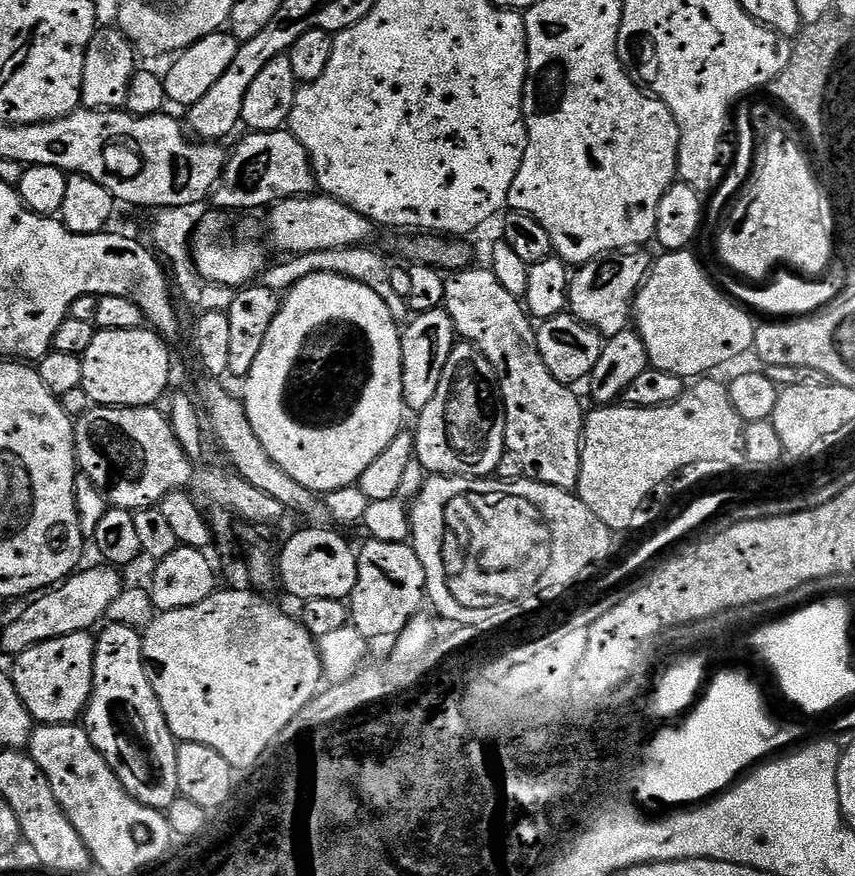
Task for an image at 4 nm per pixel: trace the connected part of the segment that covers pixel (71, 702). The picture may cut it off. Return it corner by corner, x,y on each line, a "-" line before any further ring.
91,631
78,634
66,634
62,638
54,638
50,642
42,642
20,656
15,657
10,675
17,688
18,697
25,704
26,710
33,721
40,724
71,724
79,721
88,706
88,699
92,696
92,679
94,678
94,654
96,641

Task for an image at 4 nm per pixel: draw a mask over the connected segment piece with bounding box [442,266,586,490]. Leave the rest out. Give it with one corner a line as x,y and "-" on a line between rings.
469,266
462,272
451,273
445,279
442,307
450,314
457,337
476,345
492,367
504,413
505,449
518,454
518,462
522,462
527,479
559,488
575,489
580,483
580,446
586,408
580,405
579,398
572,393
575,391
569,385
558,382
558,378
554,378
554,374
550,374
550,370
542,362
536,346
534,324
523,303
514,294
510,294
510,290
502,287
502,282
498,282
491,267
476,267

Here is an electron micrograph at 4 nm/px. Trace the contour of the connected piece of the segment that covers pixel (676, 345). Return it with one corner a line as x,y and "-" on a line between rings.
691,251
664,252
661,260
655,261
649,271
648,279
640,287
634,301
634,328
644,341
644,349
648,355
649,365
658,370
666,370
666,374
685,378
704,378
715,368
736,360
753,351
752,343
756,333
756,324
747,316
739,303
731,304
714,285
708,281
706,273
700,269
698,261
692,257

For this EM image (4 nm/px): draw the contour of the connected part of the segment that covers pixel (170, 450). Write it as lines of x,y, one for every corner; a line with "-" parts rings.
89,407
87,412
75,417
76,463
79,471
94,482
96,489
103,494
105,501
114,508
139,510
159,505
166,494
187,489
192,480
193,460
178,446
174,430
167,415
159,412
159,407
146,408
105,408

